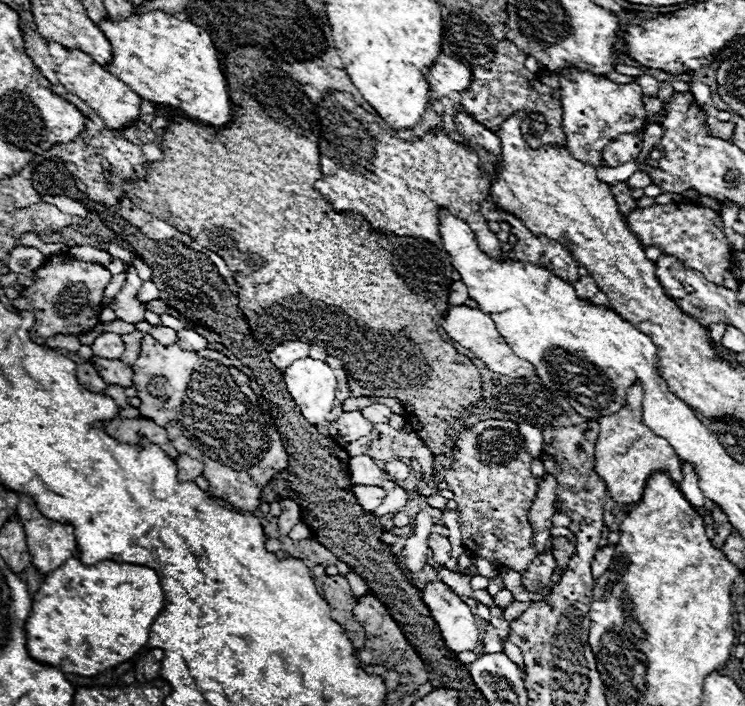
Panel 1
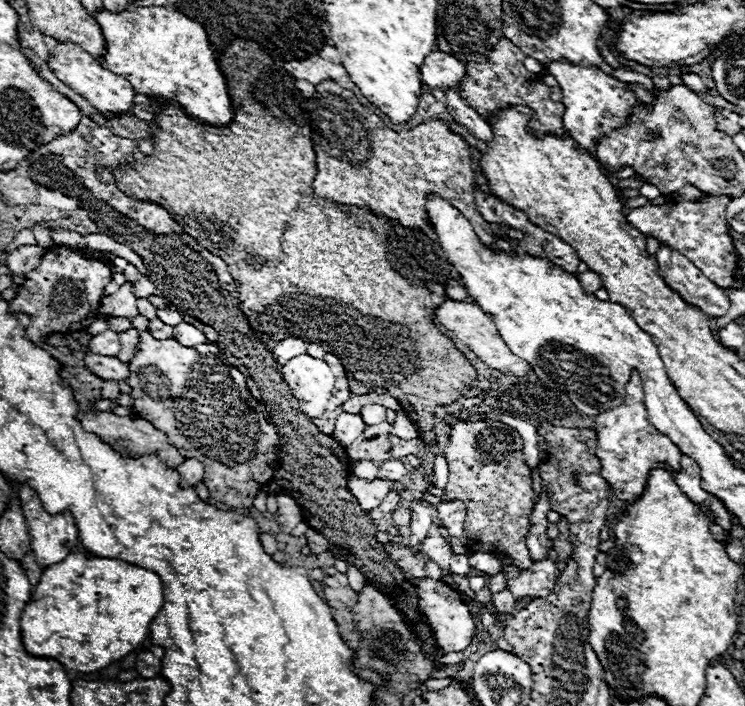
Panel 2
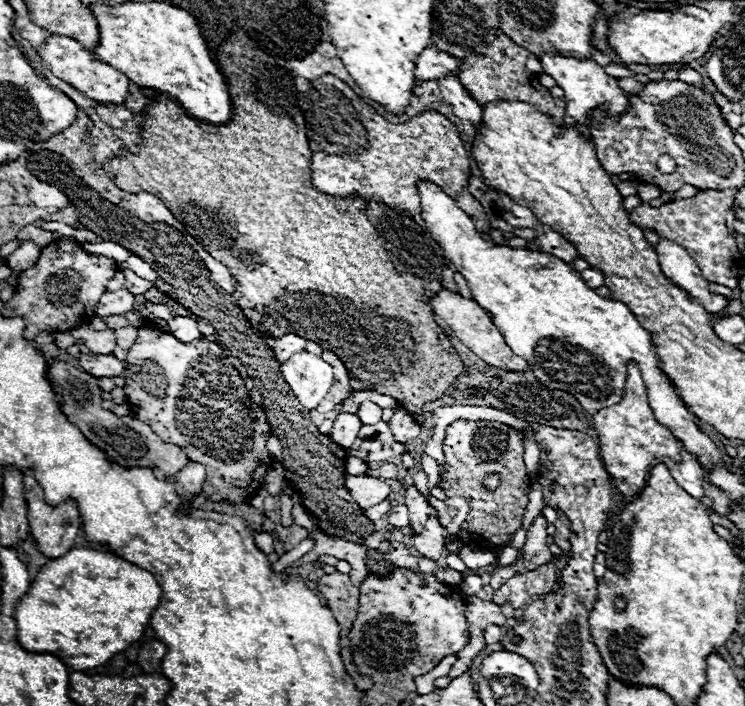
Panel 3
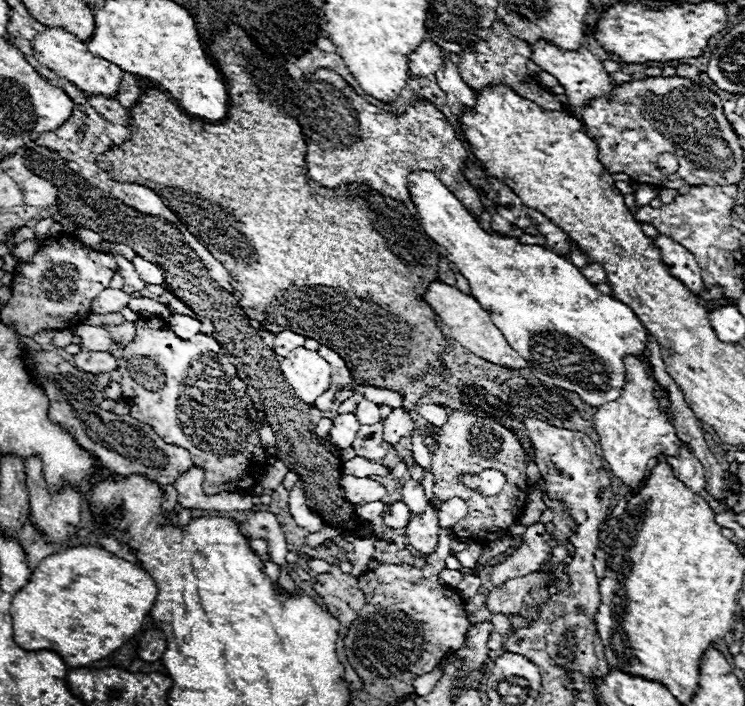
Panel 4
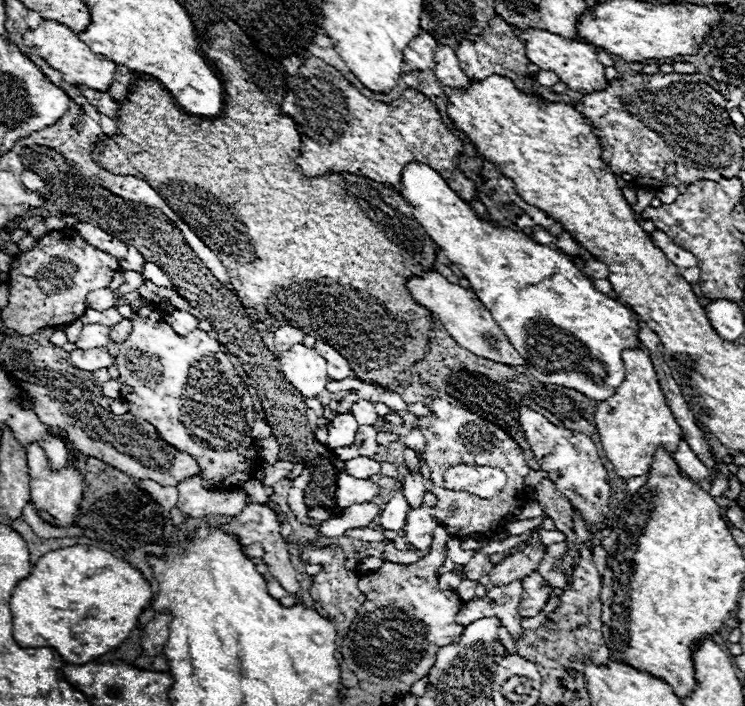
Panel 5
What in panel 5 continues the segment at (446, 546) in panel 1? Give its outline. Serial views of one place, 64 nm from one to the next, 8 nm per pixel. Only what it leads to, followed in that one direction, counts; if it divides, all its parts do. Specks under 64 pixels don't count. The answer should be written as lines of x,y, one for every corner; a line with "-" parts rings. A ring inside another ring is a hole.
410,506
404,526
404,536
408,544
412,544
416,550
428,550
432,546
432,530
436,526
438,524
434,522
428,506
420,506
420,508

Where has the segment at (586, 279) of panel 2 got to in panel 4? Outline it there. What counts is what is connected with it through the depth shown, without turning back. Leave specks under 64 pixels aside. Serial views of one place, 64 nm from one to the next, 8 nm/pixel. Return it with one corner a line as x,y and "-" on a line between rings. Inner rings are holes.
596,262
586,264
586,266
582,268
582,274
586,274
586,278
590,278
590,282
594,282
594,284
606,282
606,272
604,272
604,268
602,268
600,264
596,264

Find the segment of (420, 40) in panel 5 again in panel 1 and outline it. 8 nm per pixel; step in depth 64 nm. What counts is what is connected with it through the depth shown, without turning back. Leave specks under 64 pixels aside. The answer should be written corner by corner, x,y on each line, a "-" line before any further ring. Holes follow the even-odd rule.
438,54
436,62
426,72
430,90
436,96
452,96
454,92
466,90
466,86
470,86
470,78
470,68
454,58
448,58
446,54

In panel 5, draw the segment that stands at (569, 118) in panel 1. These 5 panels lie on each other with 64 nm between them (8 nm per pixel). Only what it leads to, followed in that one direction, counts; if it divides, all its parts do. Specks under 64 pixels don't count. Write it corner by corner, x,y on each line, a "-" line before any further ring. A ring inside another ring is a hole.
512,26
512,32
524,44
526,58
542,70
554,70
568,88
578,90
580,94
588,94
594,90
602,90
606,86
608,80
604,76
604,66
596,60
596,48
592,44
586,44
580,40
566,40
548,30
534,30
534,28
520,30

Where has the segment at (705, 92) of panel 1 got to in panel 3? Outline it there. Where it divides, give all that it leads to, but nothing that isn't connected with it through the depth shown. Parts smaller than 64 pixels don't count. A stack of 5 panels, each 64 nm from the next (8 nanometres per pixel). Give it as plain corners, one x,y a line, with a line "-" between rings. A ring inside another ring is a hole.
680,68
678,70
678,78
682,80
682,82
688,82
688,84
698,84
698,82
702,82
702,76
696,72
696,70
692,70
692,68

